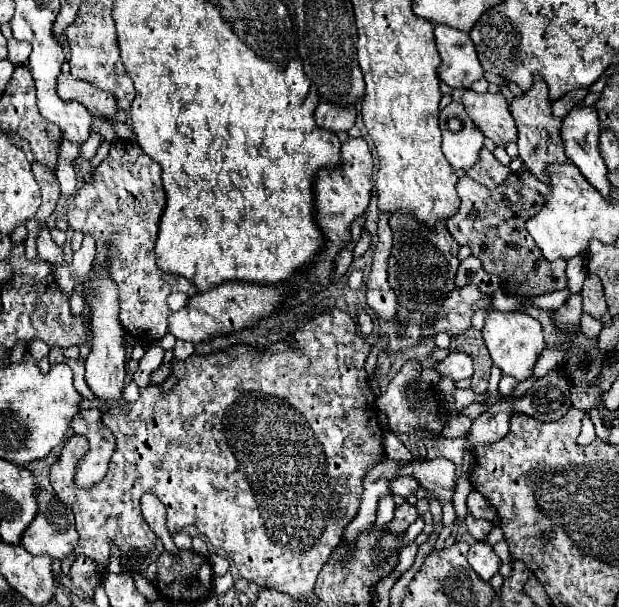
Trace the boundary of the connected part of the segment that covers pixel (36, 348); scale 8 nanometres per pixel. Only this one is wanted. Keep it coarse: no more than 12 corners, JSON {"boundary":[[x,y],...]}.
{"boundary":[[39,339],[31,340],[28,349],[35,364],[47,357],[48,345]]}

